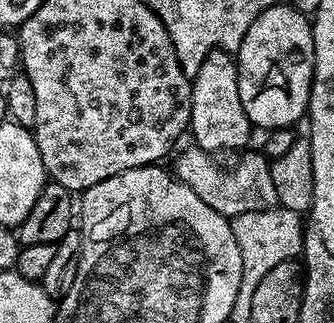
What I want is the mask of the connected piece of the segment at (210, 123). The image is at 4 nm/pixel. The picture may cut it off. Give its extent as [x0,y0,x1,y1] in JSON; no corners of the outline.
[189,49,253,154]

